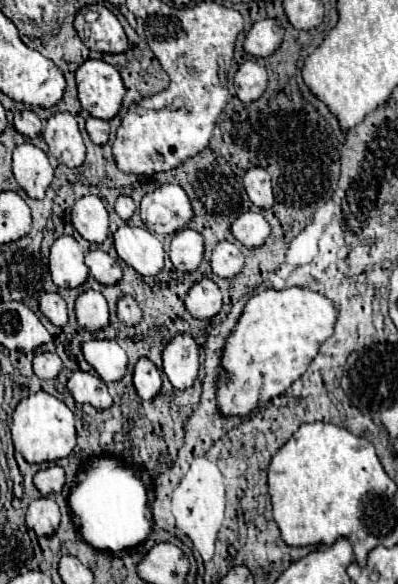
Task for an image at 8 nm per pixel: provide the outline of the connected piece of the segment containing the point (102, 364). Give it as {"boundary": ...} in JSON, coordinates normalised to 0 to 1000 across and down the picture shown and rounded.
{"boundary":[[[221,582],[206,592],[216,620],[261,654],[296,654],[322,630],[322,606],[286,582]]]}

